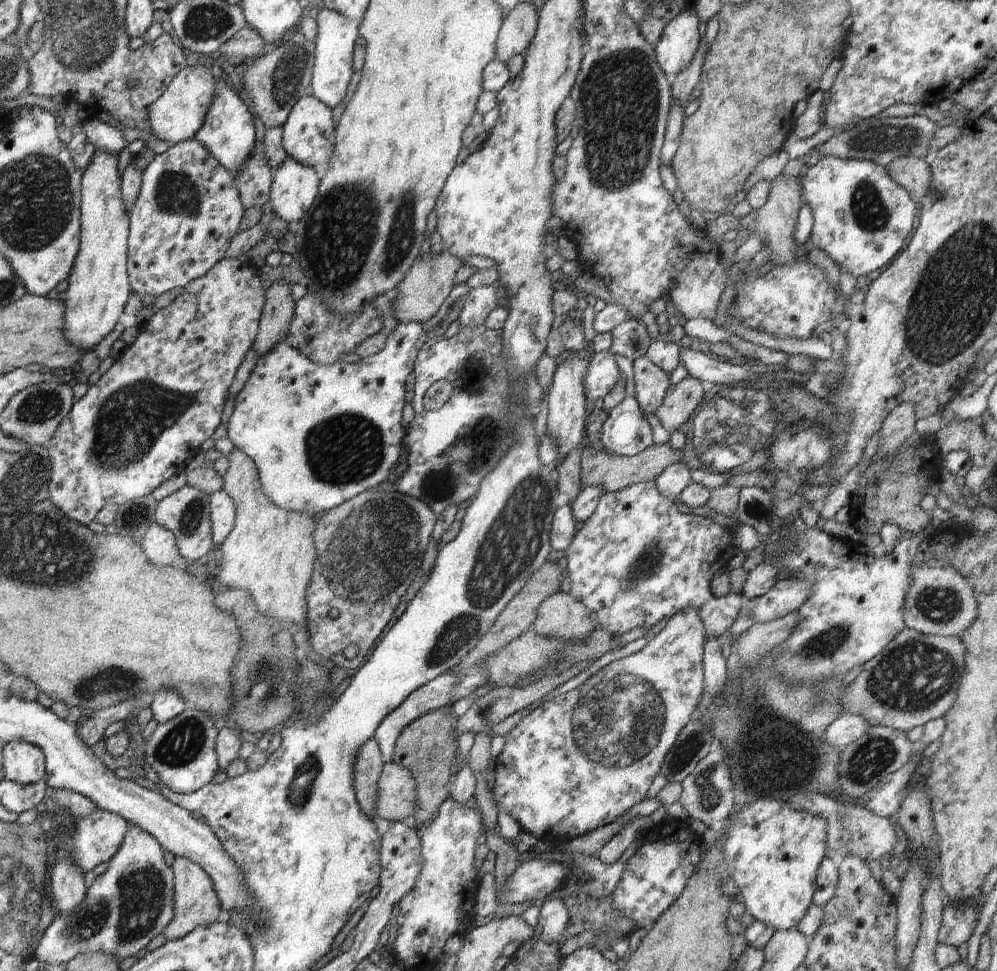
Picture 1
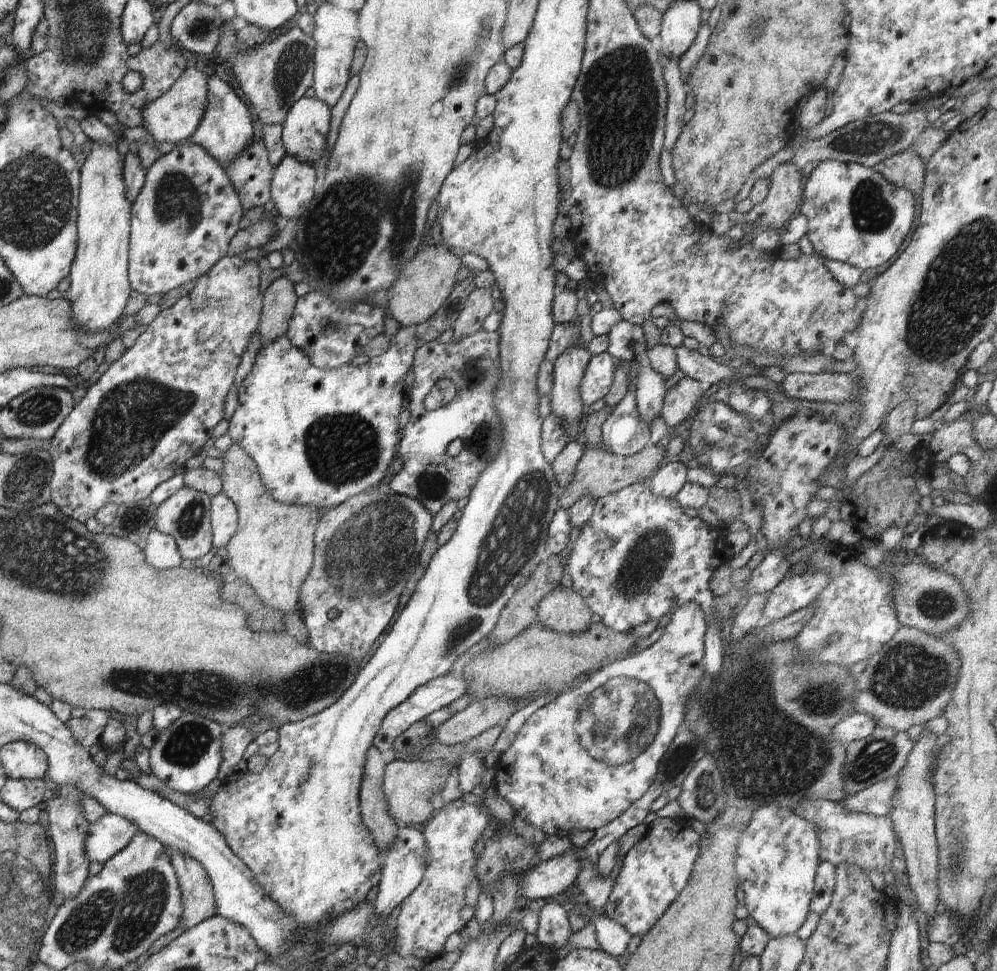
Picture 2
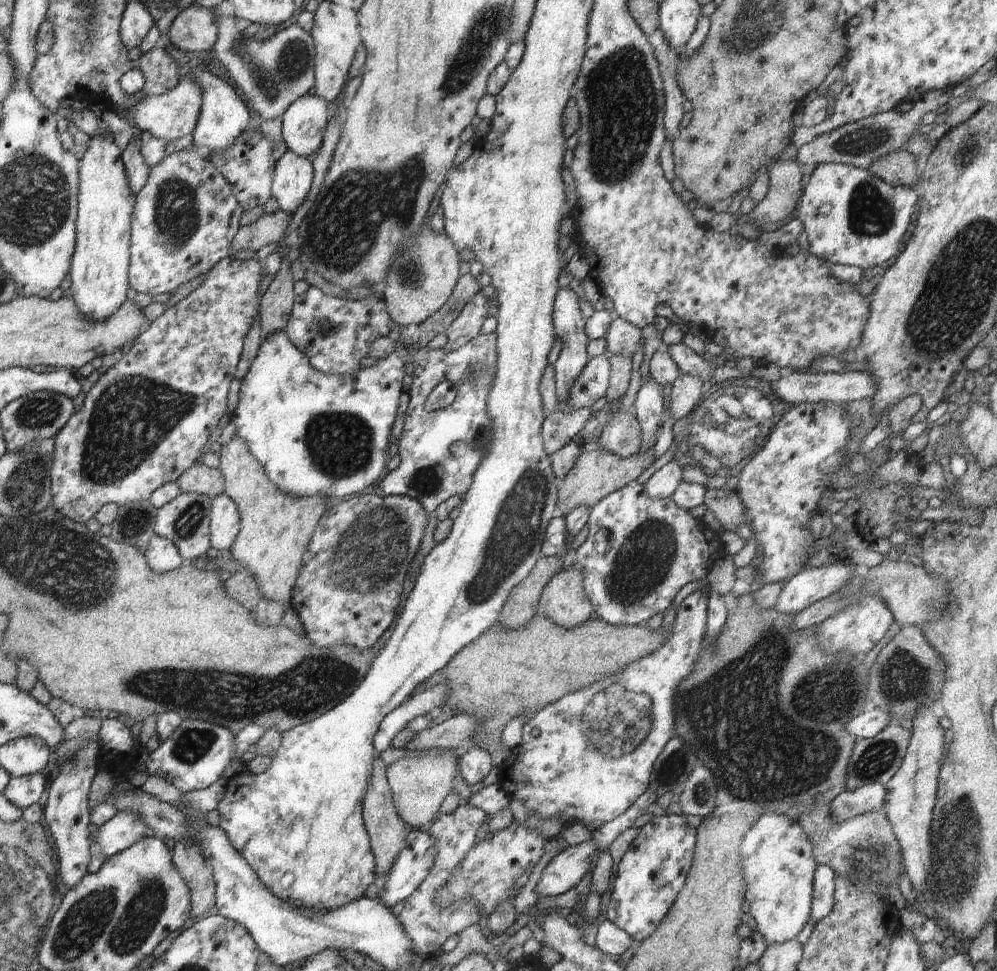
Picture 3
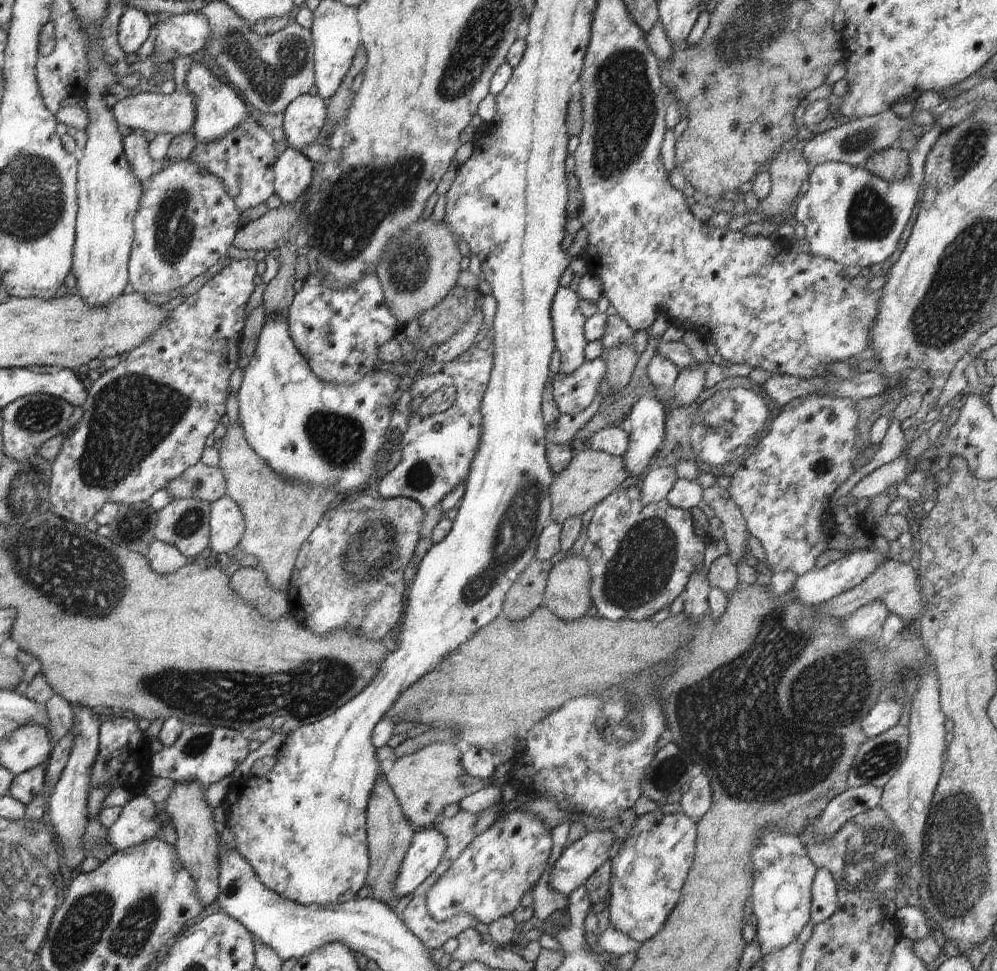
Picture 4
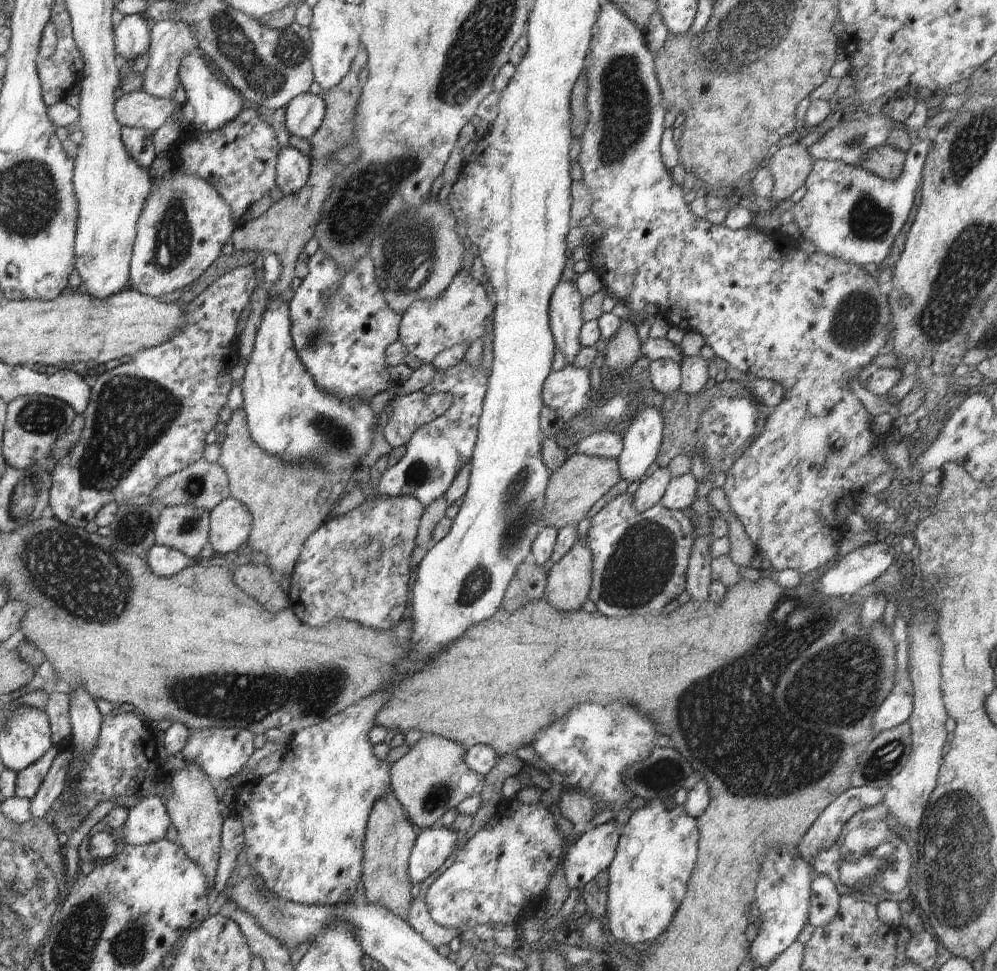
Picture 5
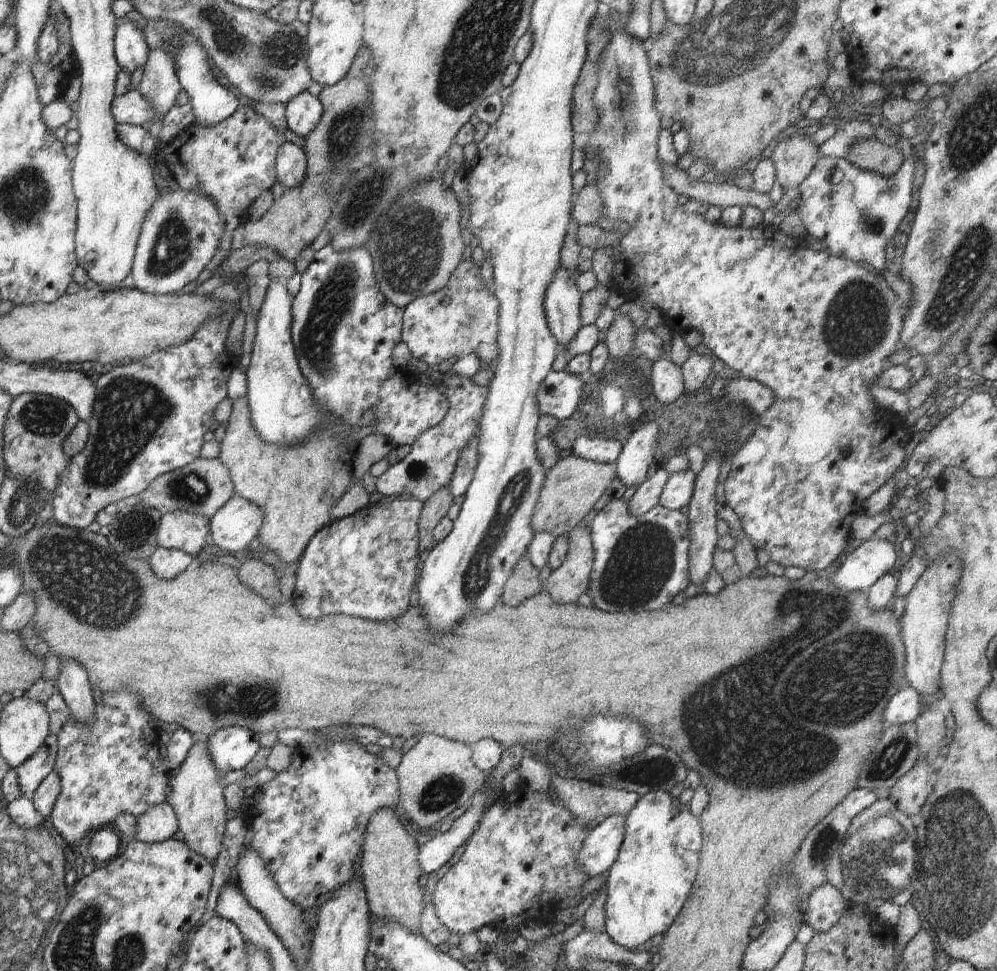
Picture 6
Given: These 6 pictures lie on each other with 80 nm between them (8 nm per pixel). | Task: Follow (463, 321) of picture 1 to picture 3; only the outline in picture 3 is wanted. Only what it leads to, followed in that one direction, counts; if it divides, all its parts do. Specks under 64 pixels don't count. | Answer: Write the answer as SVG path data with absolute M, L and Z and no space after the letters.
M481 292L476 293L471 298L458 318L446 329L448 340L443 347L446 352L462 348L480 334L480 328L487 318L489 301Z

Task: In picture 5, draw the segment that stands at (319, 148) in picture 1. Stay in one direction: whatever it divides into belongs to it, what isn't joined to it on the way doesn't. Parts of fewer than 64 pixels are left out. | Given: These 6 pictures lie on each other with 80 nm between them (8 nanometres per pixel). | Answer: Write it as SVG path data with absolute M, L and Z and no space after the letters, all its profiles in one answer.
M302 93L287 104L285 127L291 135L310 138L320 128L324 115L325 102L322 95Z

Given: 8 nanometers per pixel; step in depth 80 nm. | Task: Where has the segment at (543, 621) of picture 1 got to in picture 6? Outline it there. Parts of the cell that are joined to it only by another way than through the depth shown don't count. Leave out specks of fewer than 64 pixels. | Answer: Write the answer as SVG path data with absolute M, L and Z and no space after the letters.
M584 523L577 524L567 532L567 547L564 562L560 568L554 569L544 586L546 591L558 604L578 603L578 598L587 592L590 575L594 564L594 547L590 534L591 528Z

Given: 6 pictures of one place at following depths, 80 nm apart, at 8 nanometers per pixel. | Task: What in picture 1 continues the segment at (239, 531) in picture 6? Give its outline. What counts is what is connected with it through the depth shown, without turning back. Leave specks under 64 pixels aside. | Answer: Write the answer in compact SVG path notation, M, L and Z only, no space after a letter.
M222 488L209 495L212 545L222 544L233 529L236 509L230 495Z

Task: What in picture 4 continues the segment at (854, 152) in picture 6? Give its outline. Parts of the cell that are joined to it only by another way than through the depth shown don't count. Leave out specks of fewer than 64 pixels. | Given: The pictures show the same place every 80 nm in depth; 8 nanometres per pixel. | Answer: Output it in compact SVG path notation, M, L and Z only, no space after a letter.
M890 147L872 153L863 166L868 172L883 178L886 182L902 180L910 175L910 152Z

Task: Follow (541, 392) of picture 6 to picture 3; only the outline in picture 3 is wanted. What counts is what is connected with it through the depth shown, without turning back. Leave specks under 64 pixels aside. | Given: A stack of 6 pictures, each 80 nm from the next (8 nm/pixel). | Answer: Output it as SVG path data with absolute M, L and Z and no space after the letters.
M609 354L592 357L569 388L565 402L573 410L594 406L597 400L607 396L611 373Z

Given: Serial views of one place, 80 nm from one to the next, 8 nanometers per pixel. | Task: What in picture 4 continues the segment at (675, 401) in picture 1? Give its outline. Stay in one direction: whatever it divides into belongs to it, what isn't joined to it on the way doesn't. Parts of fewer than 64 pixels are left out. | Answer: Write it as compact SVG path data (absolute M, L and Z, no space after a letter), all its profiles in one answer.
M698 363L679 369L679 375L673 386L674 398L683 406L690 406L705 389L705 372Z

